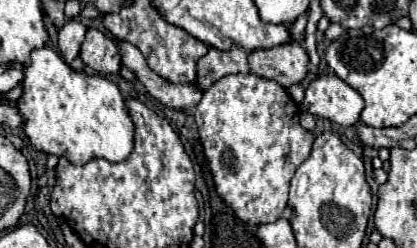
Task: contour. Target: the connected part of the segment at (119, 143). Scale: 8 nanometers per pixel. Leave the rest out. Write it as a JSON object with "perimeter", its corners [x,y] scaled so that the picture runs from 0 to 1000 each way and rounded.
{"perimeter":[[[122,194],[79,202],[79,258],[46,266],[60,290],[55,379],[41,403],[60,468],[60,540],[74,581],[113,621],[156,629],[170,661],[209,661],[223,637],[252,637],[266,661],[295,653],[319,613],[319,484],[305,452],[285,355],[242,306],[175,290],[156,242]]]}

